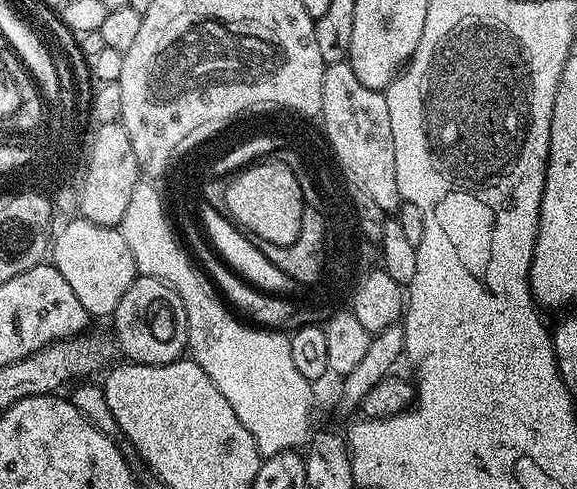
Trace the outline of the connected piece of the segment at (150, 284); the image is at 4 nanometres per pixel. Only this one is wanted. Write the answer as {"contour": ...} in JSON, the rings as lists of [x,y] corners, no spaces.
{"contour":[[[138,277],[123,292],[123,300],[111,316],[113,322],[112,337],[118,351],[126,354],[130,363],[138,366],[162,366],[178,361],[186,353],[189,337],[187,336],[187,312],[183,300],[163,280]]]}

